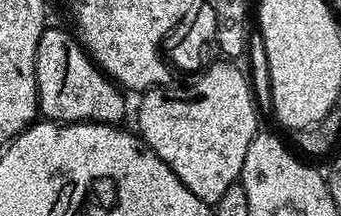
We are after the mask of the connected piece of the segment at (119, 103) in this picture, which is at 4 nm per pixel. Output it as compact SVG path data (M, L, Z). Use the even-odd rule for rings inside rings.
M48 27L38 39L36 104L39 116L65 125L95 123L119 126L128 109L121 86L88 56L84 46L69 30L68 33L64 29Z

